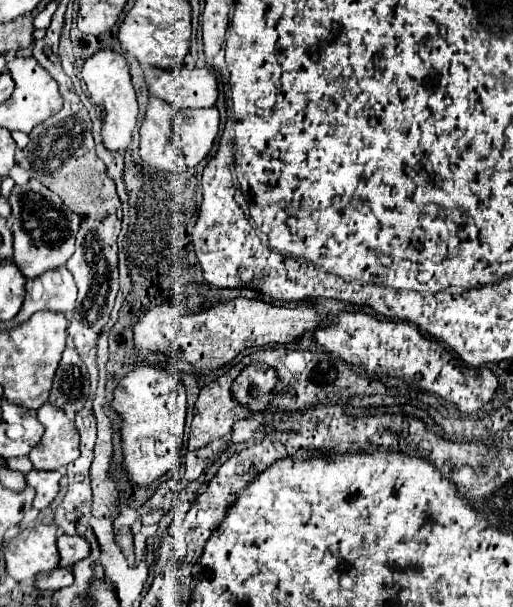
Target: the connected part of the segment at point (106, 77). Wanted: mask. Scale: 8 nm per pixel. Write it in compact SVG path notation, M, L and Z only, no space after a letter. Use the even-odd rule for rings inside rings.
M99 50L97 54L85 60L81 76L83 76L83 82L93 102L103 108L101 138L103 138L105 150L111 150L111 152L125 150L131 142L133 130L137 126L137 116L139 116L137 98L135 98L135 90L133 90L131 76L129 76L129 66L125 58L113 50Z

